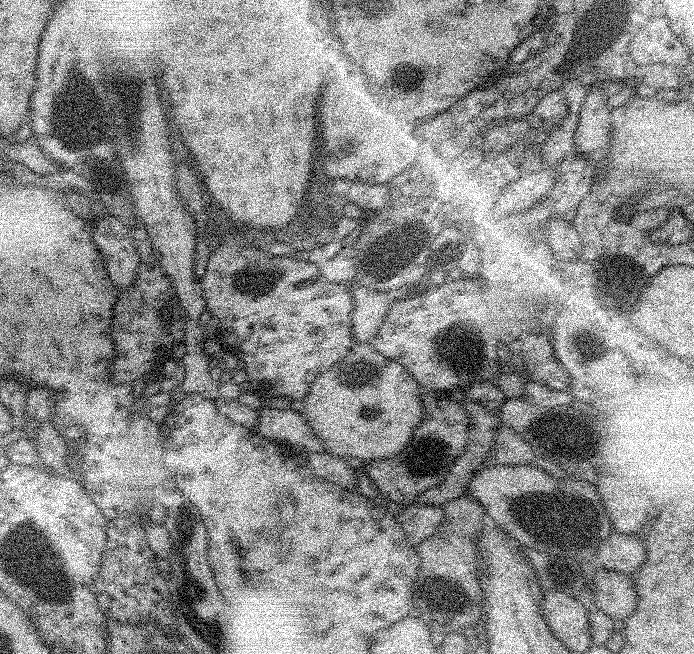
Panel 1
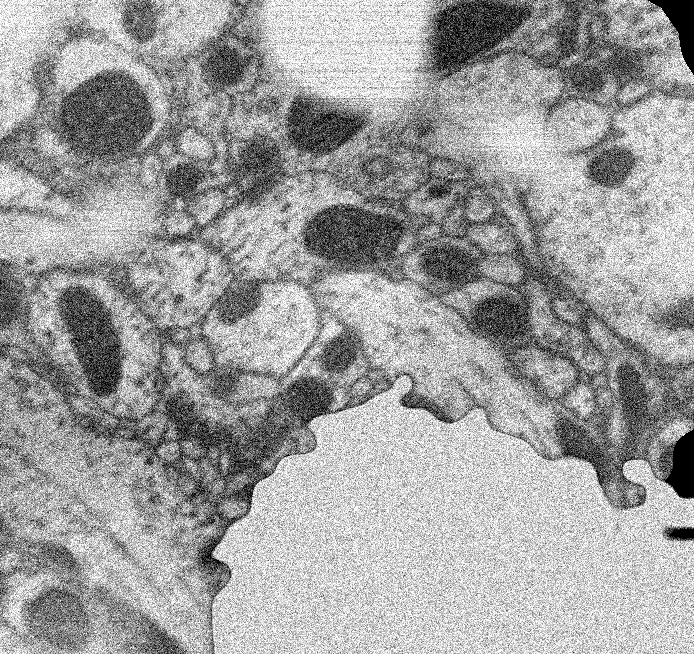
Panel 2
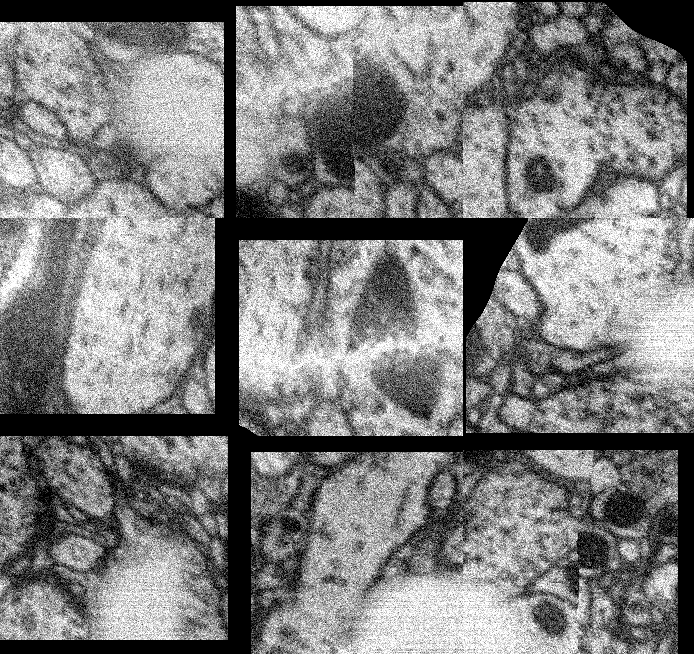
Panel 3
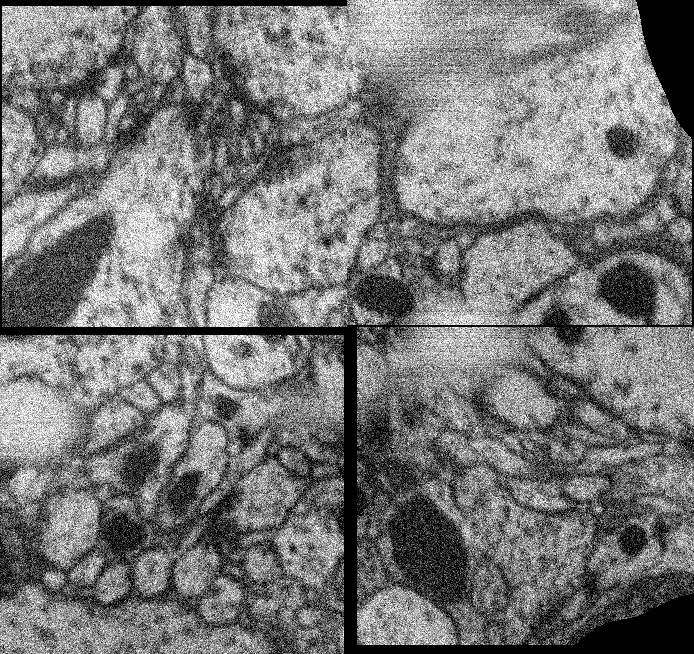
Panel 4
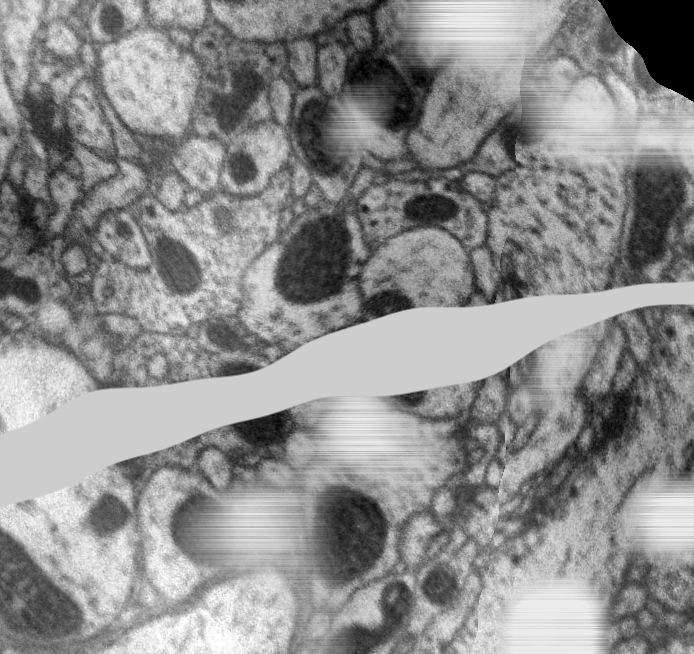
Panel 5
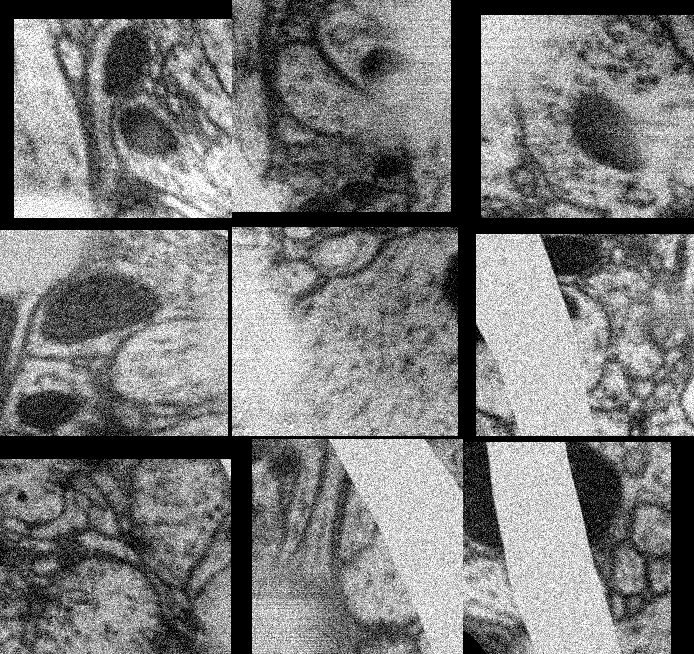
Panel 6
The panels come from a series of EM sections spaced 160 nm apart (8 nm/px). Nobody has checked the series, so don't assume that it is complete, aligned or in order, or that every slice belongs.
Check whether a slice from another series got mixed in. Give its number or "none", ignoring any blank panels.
none

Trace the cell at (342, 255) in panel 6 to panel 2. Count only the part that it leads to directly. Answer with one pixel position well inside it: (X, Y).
(494, 239)

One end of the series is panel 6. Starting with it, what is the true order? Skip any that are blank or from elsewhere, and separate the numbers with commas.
6, 3, 4, 1, 5, 2

